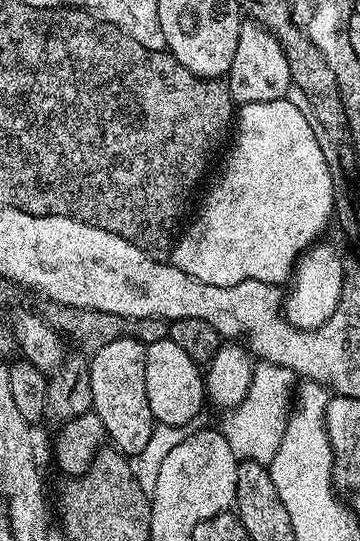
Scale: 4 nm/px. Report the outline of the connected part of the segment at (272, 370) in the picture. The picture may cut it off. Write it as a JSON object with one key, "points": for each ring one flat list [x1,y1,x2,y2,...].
{"points":[[257,360,252,367,250,387,240,405,227,410,222,432,226,443,230,443,232,456,240,461,253,461,269,466,282,442,287,419,291,414,293,394,298,378,290,367,278,367,278,363]]}

